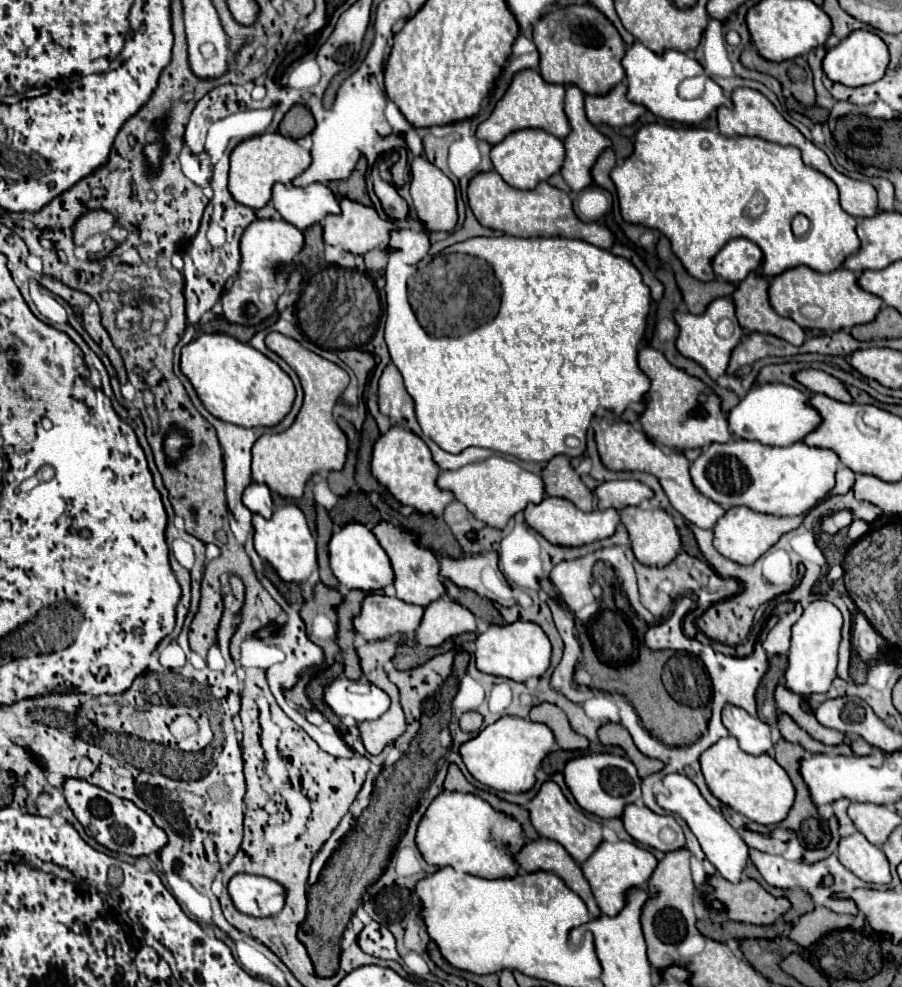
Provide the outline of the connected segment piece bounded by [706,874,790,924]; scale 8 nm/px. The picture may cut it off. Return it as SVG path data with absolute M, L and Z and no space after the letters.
M716 874L708 880L708 884L714 888L714 892L706 894L706 898L722 900L728 908L726 916L730 920L750 924L772 924L790 908L788 898L774 898L752 878L742 878L738 884L732 884L720 874Z

